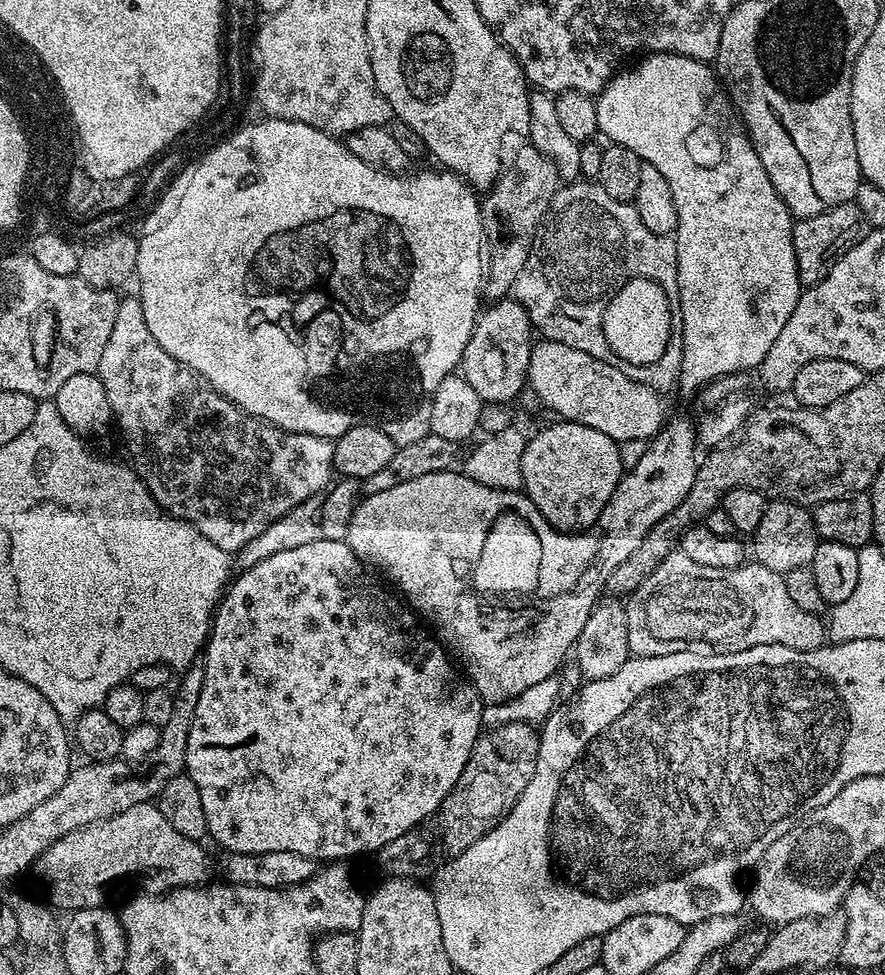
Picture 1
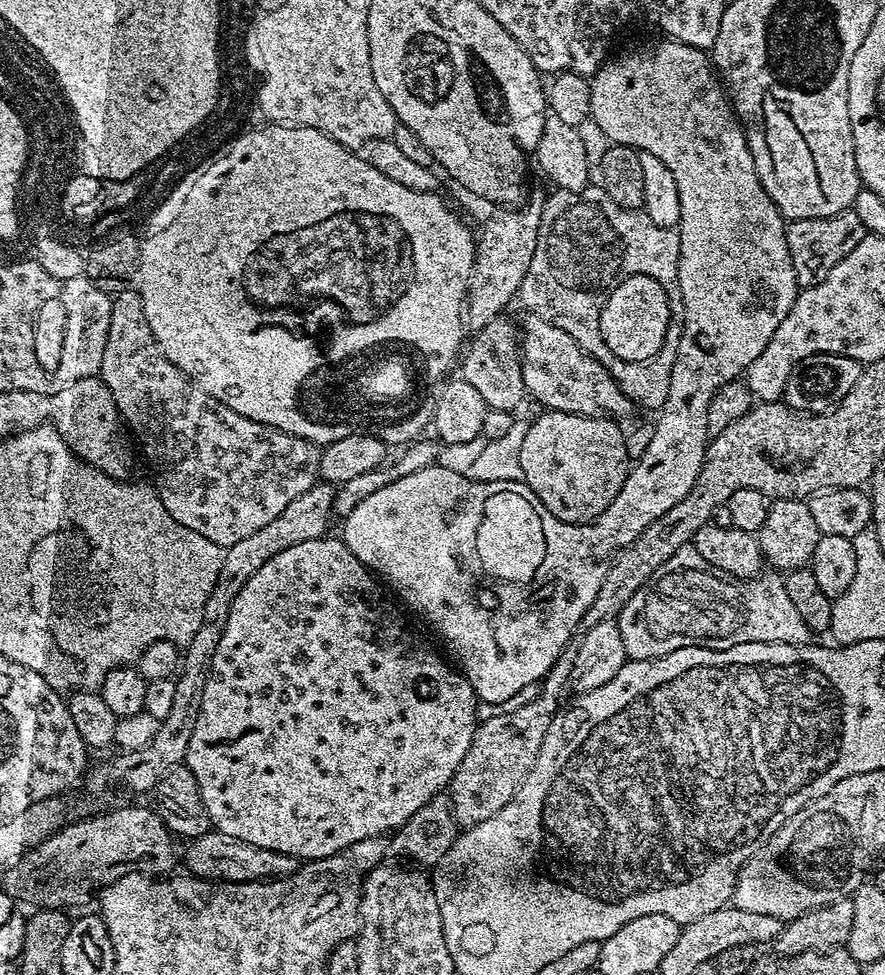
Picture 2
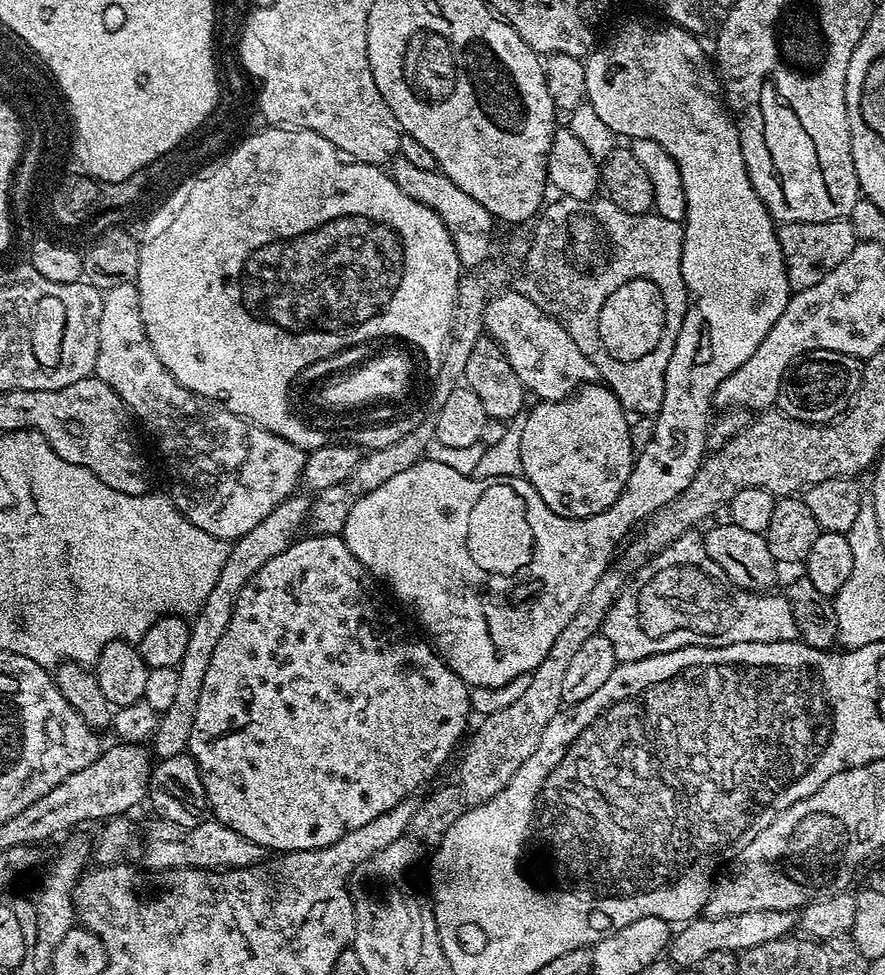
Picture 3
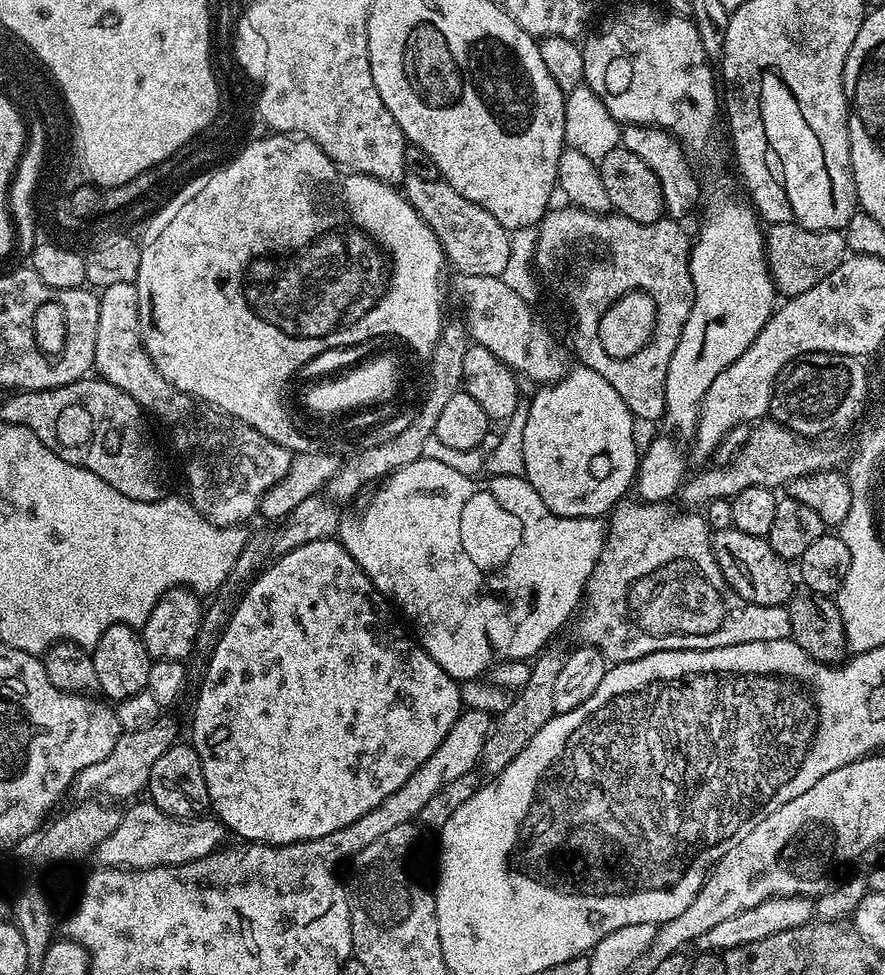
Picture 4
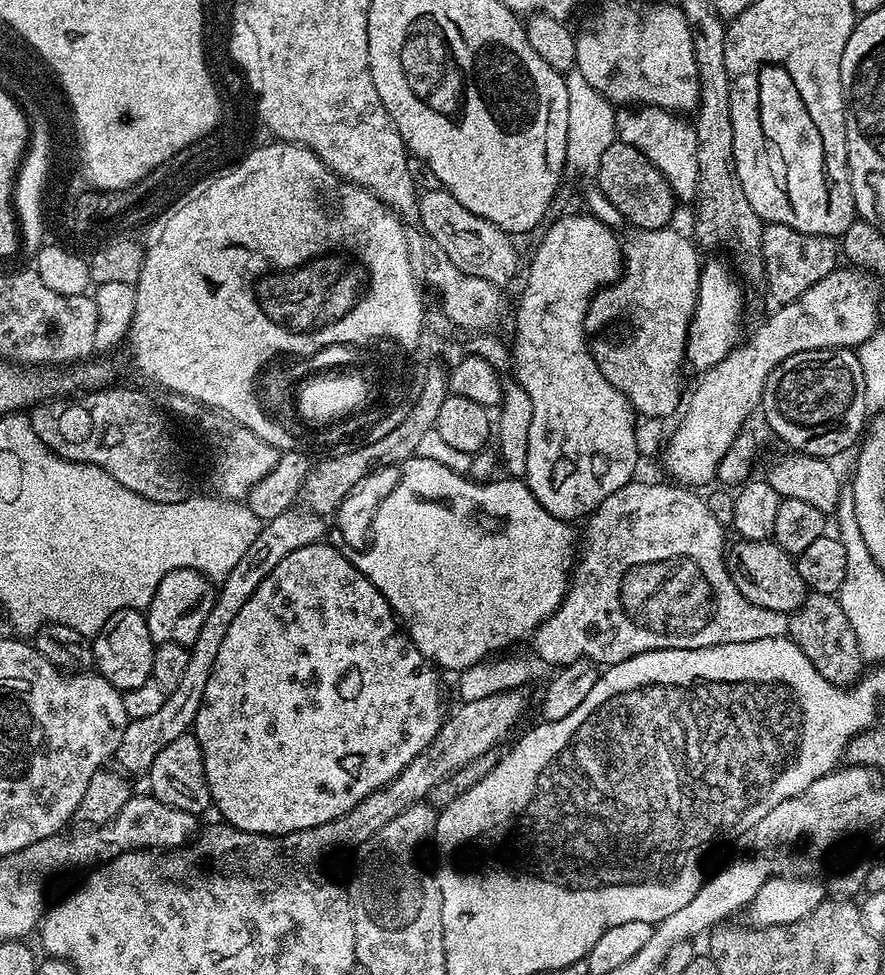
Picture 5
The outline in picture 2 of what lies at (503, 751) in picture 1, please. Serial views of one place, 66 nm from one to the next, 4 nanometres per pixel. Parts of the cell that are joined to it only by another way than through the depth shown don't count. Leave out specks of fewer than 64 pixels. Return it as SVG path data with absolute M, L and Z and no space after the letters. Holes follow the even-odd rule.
M561 658L544 675L536 697L529 704L510 710L510 714L483 718L477 723L470 750L466 750L466 758L462 758L450 785L452 814L461 829L473 828L478 822L484 822L514 798L542 750L546 730L562 707L560 695L564 688L566 692L571 678L571 659Z

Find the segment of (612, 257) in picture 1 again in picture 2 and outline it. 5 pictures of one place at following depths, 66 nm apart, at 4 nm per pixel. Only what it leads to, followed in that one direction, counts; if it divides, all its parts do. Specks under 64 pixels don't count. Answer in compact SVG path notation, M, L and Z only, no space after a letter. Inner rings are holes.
M589 186L580 192L556 190L553 193L549 200L543 201L538 242L534 246L534 258L530 258L530 270L526 270L526 278L522 278L518 304L520 300L525 313L558 326L558 330L566 330L585 352L602 362L622 394L637 409L659 410L666 402L666 394L670 394L670 370L674 370L674 358L684 329L684 307L678 286L679 231L654 226L643 210L623 208L618 202L610 202L599 186ZM576 272L588 276L588 284L592 287L582 289L580 296L576 293ZM630 275L649 275L656 279L669 296L671 316L661 349L653 357L636 363L612 356L599 332L600 310L605 297L621 277Z

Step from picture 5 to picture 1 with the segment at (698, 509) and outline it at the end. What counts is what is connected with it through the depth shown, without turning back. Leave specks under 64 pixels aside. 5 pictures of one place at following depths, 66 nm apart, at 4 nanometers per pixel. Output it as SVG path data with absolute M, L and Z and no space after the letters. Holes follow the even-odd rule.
M682 551L670 553L662 566L658 566L627 601L629 653L661 656L683 652L686 646L707 646L722 652L771 644L803 652L825 647L825 621L817 613L802 610L802 606L791 600L783 575L765 568L760 568L758 574L760 589L757 592L739 592L720 580L723 576L734 579L737 569L698 566L698 562L686 558Z

